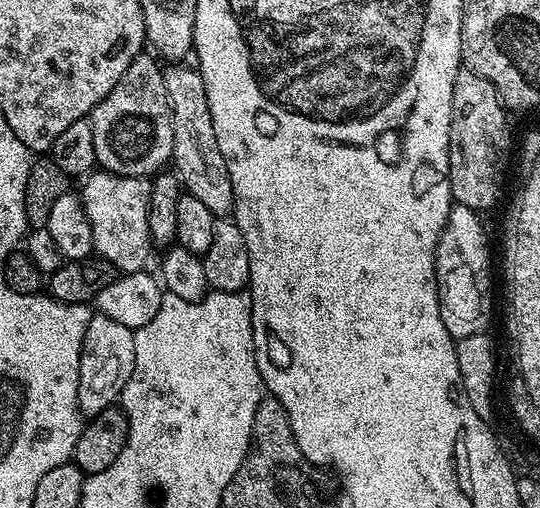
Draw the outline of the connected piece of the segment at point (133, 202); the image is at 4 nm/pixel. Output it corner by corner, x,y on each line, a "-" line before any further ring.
95,170
82,181
81,199
89,226
93,226
93,246
102,259
107,260
120,273
142,272
148,267
147,259
153,253
151,235
149,234
149,198
151,197
151,180
141,176
118,176
112,172

